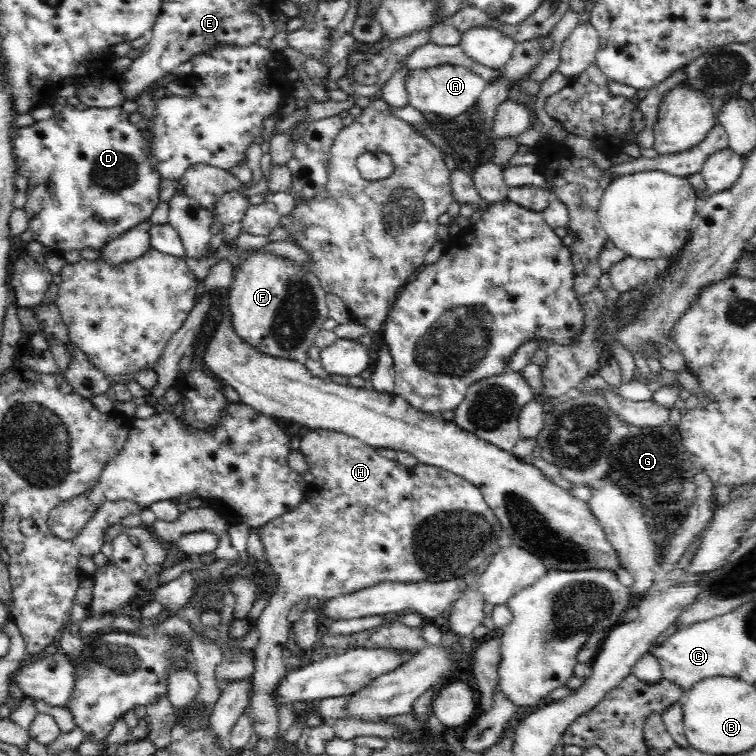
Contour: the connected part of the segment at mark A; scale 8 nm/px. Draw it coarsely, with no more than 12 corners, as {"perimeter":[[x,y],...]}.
{"perimeter":[[467,66],[409,70],[408,106],[460,115],[487,82]]}

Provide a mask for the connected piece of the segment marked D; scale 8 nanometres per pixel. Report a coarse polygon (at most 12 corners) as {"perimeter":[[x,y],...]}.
{"perimeter":[[121,106],[10,132],[34,242],[100,251],[161,177]]}

